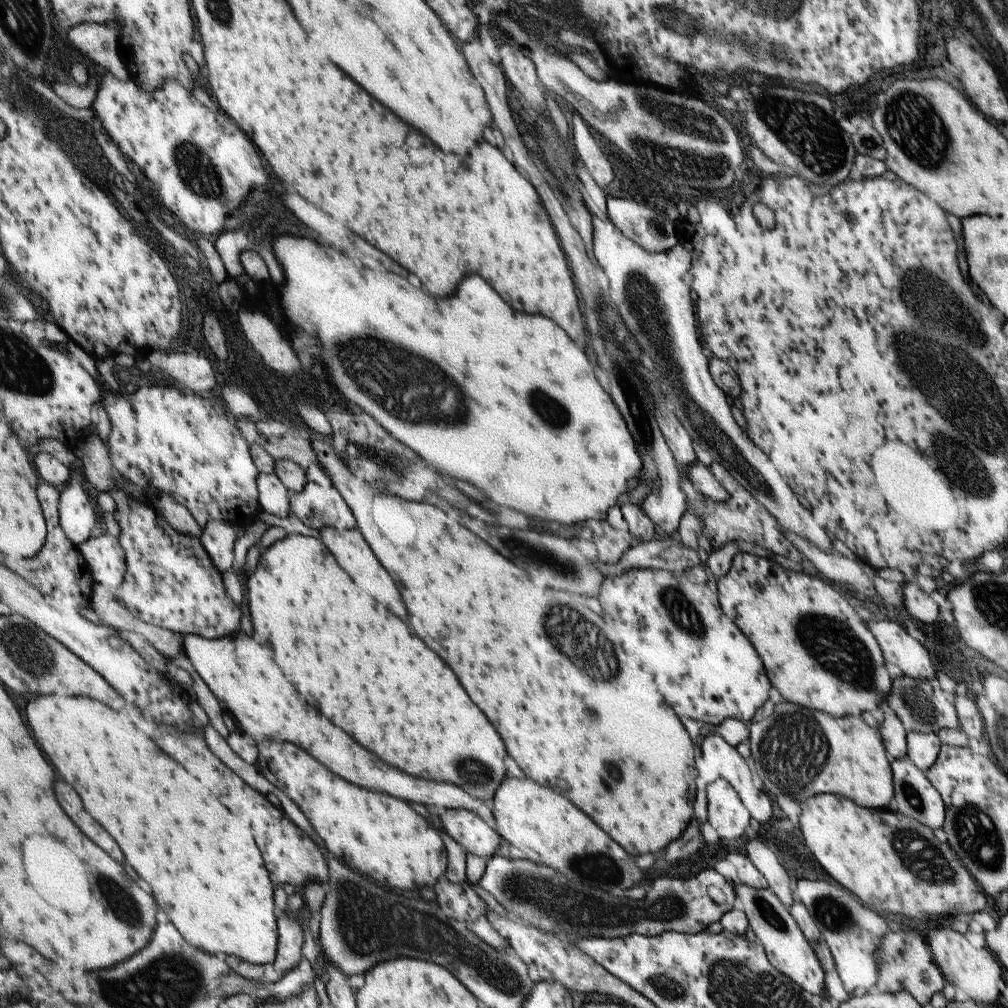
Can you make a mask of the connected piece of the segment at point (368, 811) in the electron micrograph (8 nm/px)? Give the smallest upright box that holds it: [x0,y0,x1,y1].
[258,740,449,890]

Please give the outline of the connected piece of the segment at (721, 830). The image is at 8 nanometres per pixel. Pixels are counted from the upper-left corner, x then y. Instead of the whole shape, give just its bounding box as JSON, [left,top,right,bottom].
[707,776,750,840]

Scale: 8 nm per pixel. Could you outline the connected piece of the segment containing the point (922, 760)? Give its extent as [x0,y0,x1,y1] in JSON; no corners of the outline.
[908,731,941,771]

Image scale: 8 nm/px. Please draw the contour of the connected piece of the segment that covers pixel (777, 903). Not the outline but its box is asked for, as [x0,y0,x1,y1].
[730,881,825,999]

